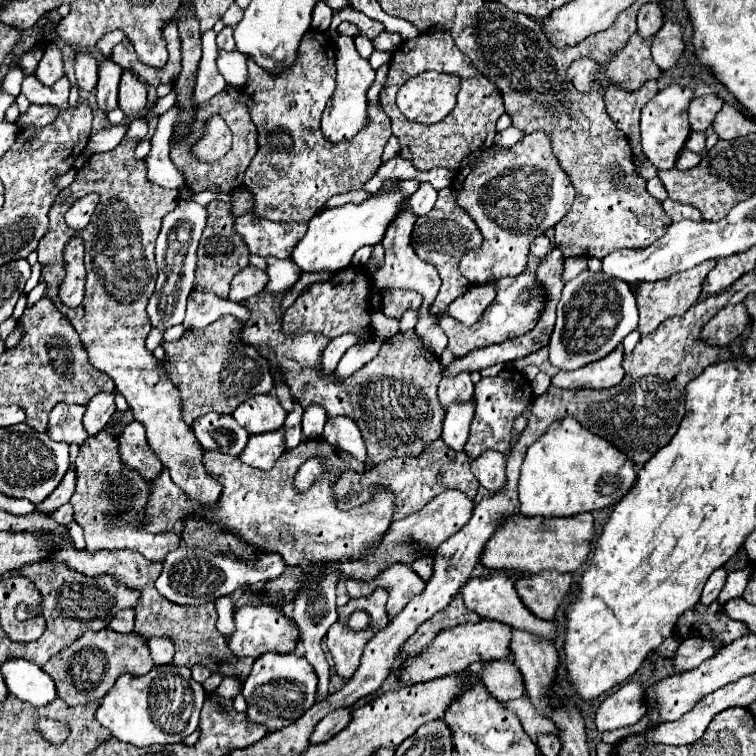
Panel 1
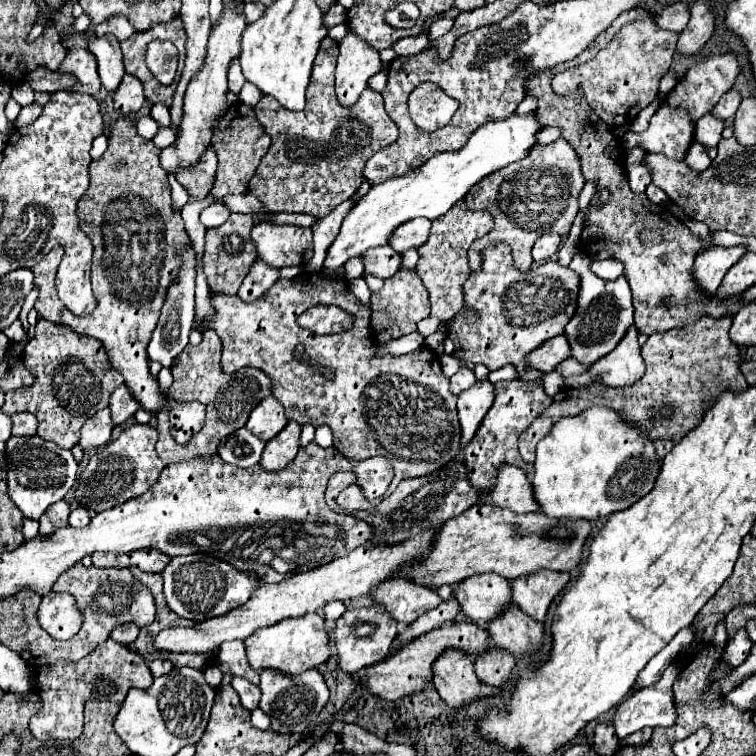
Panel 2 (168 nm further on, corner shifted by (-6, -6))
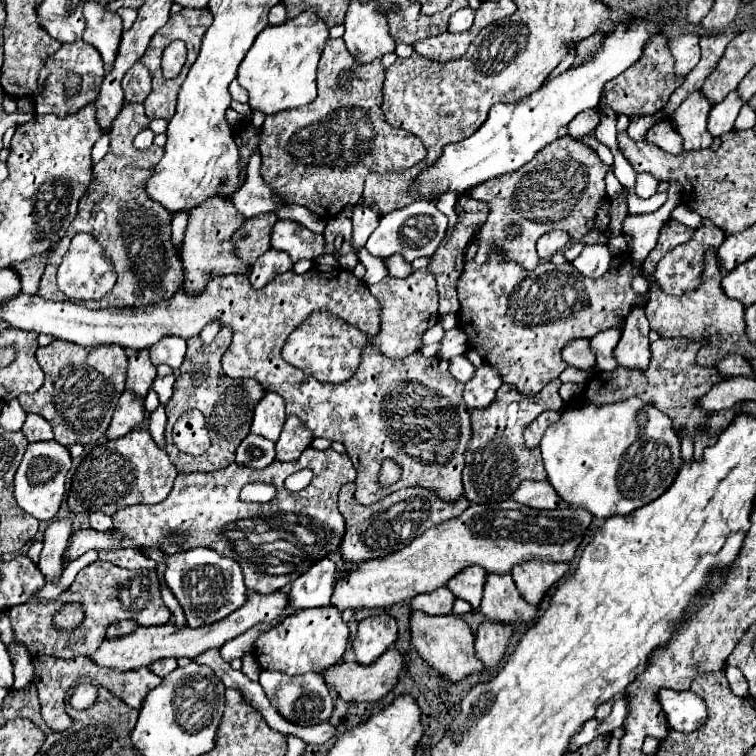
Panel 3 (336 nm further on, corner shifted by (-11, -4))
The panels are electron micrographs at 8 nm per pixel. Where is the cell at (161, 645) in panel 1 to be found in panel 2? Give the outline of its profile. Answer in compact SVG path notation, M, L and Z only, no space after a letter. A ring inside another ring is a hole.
M152 660L150 662L150 672L154 674L154 678L168 674L172 670L172 662L170 660Z

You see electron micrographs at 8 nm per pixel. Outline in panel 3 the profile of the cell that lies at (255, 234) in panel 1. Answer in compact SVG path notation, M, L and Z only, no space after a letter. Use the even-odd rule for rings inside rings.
M279 220L271 234L271 246L275 250L287 252L293 262L301 258L315 260L323 252L323 236L313 234L299 222Z

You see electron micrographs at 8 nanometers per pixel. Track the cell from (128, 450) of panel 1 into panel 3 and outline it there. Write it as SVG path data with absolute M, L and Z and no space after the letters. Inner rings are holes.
M131 430L121 438L105 440L97 444L77 466L71 478L69 510L83 512L107 512L115 514L121 508L135 504L157 504L173 488L177 468L171 464L165 450L161 450L147 430Z

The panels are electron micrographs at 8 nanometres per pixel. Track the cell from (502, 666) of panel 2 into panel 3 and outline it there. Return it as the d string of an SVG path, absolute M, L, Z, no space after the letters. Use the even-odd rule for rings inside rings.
M485 618L479 624L477 636L475 636L475 650L477 650L479 660L485 666L497 666L505 654L505 648L509 644L511 634L513 634L511 624Z

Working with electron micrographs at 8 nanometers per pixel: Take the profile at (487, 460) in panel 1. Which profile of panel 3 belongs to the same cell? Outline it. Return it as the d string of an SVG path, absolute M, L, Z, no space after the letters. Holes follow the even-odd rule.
M525 480L513 496L517 502L531 506L535 510L555 510L555 508L569 508L565 500L559 498L555 488L545 480L545 482L535 482L535 480Z

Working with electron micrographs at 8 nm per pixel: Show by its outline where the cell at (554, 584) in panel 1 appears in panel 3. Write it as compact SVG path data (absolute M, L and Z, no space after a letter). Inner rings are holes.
M525 560L515 564L511 574L517 584L517 590L525 596L529 604L539 604L545 592L569 570L565 562L543 562L543 560Z

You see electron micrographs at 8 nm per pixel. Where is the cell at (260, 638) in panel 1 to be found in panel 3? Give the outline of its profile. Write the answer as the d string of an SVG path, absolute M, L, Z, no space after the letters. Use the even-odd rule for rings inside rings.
M313 608L287 616L283 624L277 624L271 632L265 632L255 642L255 658L263 670L279 670L291 676L307 672L323 672L337 664L349 642L349 626L341 620L337 608Z

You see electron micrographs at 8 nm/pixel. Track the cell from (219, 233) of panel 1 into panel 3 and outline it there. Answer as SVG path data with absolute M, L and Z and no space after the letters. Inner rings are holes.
M263 214L255 218L247 218L243 228L235 232L233 244L237 248L237 256L251 266L261 254L271 248L271 230L279 218L275 214Z

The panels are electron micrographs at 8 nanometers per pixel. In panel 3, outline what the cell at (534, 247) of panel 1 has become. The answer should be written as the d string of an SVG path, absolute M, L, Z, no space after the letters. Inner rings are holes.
M551 230L537 240L537 254L541 260L549 260L555 252L561 252L567 244L569 236L563 230Z

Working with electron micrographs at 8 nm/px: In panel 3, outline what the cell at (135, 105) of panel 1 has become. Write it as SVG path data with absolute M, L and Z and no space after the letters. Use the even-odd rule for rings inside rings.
M137 62L123 78L125 102L143 102L151 92L151 72L145 64Z

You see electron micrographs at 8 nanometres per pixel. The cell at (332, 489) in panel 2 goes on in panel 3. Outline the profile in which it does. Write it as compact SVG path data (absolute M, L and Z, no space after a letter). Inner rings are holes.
M349 482L339 492L339 512L345 518L345 536L339 546L339 556L345 562L383 558L395 550L405 548L413 542L415 536L421 536L431 526L459 516L467 506L469 502L465 496L455 504L443 504L435 492L425 492L425 488L403 488L371 506L363 506L355 502L355 482Z

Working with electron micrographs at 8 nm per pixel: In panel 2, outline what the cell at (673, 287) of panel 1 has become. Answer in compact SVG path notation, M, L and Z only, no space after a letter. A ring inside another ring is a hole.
M714 246L714 250L698 254L694 260L692 276L698 282L702 294L714 296L724 274L730 270L730 266L734 266L740 260L744 252L746 252L744 246L732 246L732 248Z

